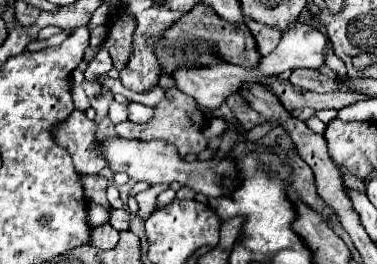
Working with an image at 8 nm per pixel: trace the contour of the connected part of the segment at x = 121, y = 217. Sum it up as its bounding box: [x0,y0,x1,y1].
[109,210,129,230]

